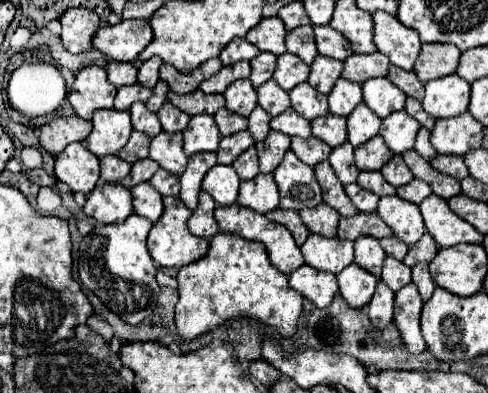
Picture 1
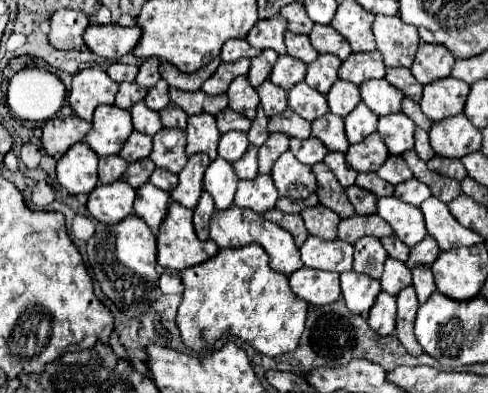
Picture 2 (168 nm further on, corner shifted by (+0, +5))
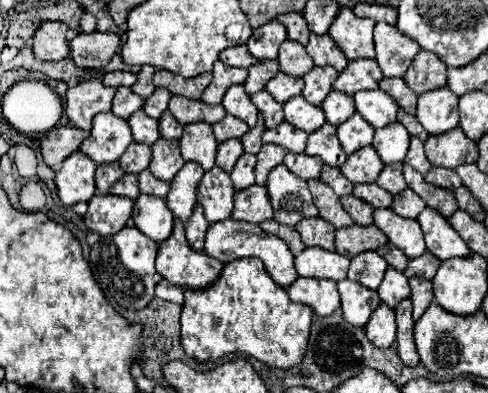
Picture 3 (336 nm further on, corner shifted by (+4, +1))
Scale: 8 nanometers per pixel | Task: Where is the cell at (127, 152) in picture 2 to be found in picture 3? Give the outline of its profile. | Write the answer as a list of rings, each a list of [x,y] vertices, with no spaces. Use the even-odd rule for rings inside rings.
[[[130,143],[130,147],[126,149],[126,153],[120,157],[120,167],[124,167],[126,173],[142,173],[144,169],[148,169],[152,159],[152,151],[150,147],[142,145],[142,143]]]

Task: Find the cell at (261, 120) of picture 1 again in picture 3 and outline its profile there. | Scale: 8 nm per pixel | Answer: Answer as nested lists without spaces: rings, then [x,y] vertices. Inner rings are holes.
[[[260,115],[256,127],[252,127],[252,129],[242,137],[242,145],[244,145],[244,151],[246,151],[246,153],[258,153],[258,151],[260,151],[264,129],[266,129],[266,127],[264,127],[264,117]]]

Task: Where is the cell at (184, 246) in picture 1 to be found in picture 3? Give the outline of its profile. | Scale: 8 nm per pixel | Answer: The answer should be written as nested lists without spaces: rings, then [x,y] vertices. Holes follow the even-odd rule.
[[[178,219],[174,223],[174,231],[172,231],[170,239],[166,239],[164,243],[160,243],[158,257],[156,257],[156,271],[166,281],[170,281],[170,285],[176,285],[176,287],[182,287],[182,289],[208,289],[220,277],[222,267],[224,265],[220,265],[216,259],[208,257],[204,251],[198,253],[198,251],[192,251],[188,247],[186,237],[184,237],[184,225]]]

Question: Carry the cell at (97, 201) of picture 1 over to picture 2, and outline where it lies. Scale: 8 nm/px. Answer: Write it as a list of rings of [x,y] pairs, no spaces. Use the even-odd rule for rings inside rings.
[[[118,179],[108,185],[98,185],[88,195],[86,207],[94,219],[112,225],[112,223],[120,223],[124,217],[132,213],[134,195],[136,195],[134,187]]]

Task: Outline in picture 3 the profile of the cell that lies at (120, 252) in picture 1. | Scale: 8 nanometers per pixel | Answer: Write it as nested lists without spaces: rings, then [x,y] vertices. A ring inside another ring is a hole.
[[[124,227],[112,237],[102,237],[90,251],[90,265],[104,293],[124,309],[144,309],[154,299],[154,259],[158,243],[146,237],[136,227]]]

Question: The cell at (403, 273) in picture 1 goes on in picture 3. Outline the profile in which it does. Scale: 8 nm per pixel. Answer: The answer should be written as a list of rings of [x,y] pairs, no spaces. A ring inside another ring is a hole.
[[[388,267],[386,275],[384,275],[384,281],[378,287],[378,295],[380,295],[382,303],[386,303],[390,309],[396,309],[402,299],[410,297],[408,279],[400,271]]]

